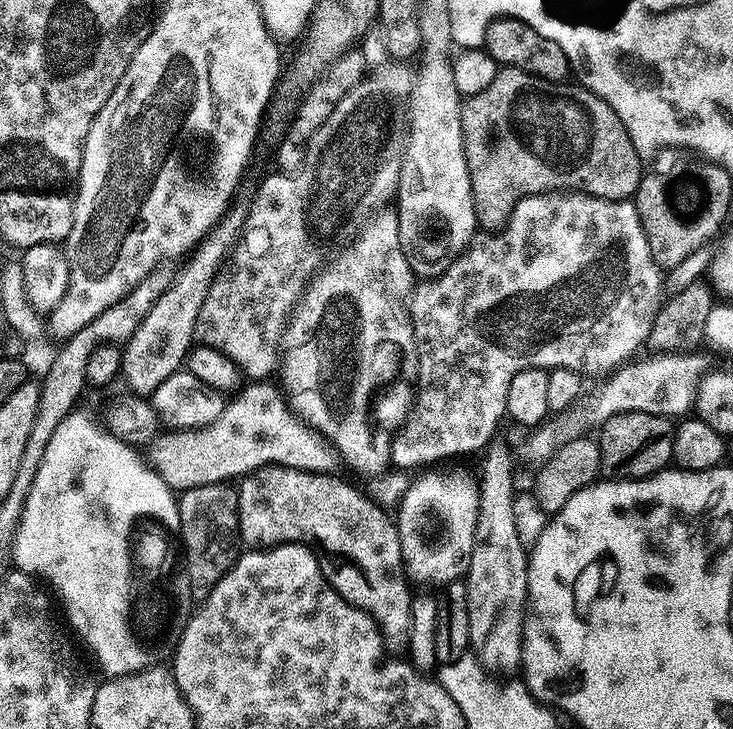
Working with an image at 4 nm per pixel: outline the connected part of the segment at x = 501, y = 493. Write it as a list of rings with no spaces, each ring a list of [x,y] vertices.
[[[493,443],[487,449],[488,462],[484,466],[484,477],[478,483],[480,505],[476,515],[476,533],[472,543],[472,552],[466,561],[466,610],[468,611],[468,642],[478,651],[483,667],[497,668],[508,672],[511,668],[519,669],[520,649],[524,647],[524,617],[528,603],[528,561],[525,547],[521,544],[514,527],[514,506],[512,498],[512,476],[506,472],[510,464],[508,448],[504,444]]]

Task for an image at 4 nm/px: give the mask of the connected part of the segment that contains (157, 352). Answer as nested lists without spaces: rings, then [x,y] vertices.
[[[247,203],[229,204],[222,218],[218,218],[215,226],[179,265],[180,273],[170,280],[158,302],[154,302],[153,309],[146,314],[142,324],[123,345],[122,378],[136,391],[133,393],[137,397],[151,397],[152,392],[158,390],[158,386],[162,386],[166,378],[170,378],[170,374],[181,371],[188,351],[194,347],[196,323],[198,314],[202,310],[202,302],[206,302],[214,278],[220,273],[240,240],[240,232],[244,229],[248,217],[248,207]]]

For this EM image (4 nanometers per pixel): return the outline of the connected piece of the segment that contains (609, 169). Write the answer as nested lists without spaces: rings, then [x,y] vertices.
[[[501,67],[496,73],[494,82],[482,90],[482,94],[474,94],[463,101],[460,117],[462,118],[462,130],[464,131],[465,161],[468,163],[469,180],[472,183],[473,201],[480,200],[480,214],[476,217],[477,225],[484,230],[499,230],[508,222],[508,216],[514,210],[515,202],[519,202],[516,196],[526,198],[527,196],[542,196],[545,192],[559,192],[561,190],[579,190],[588,196],[597,196],[607,200],[627,200],[635,197],[640,177],[642,175],[642,157],[638,150],[634,150],[634,142],[630,142],[630,134],[626,134],[626,126],[618,118],[614,110],[606,102],[595,96],[593,92],[587,91],[579,86],[568,88],[565,92],[556,92],[555,87],[549,86],[545,81],[539,80],[536,76],[531,76],[528,72],[523,72],[517,68]]]

